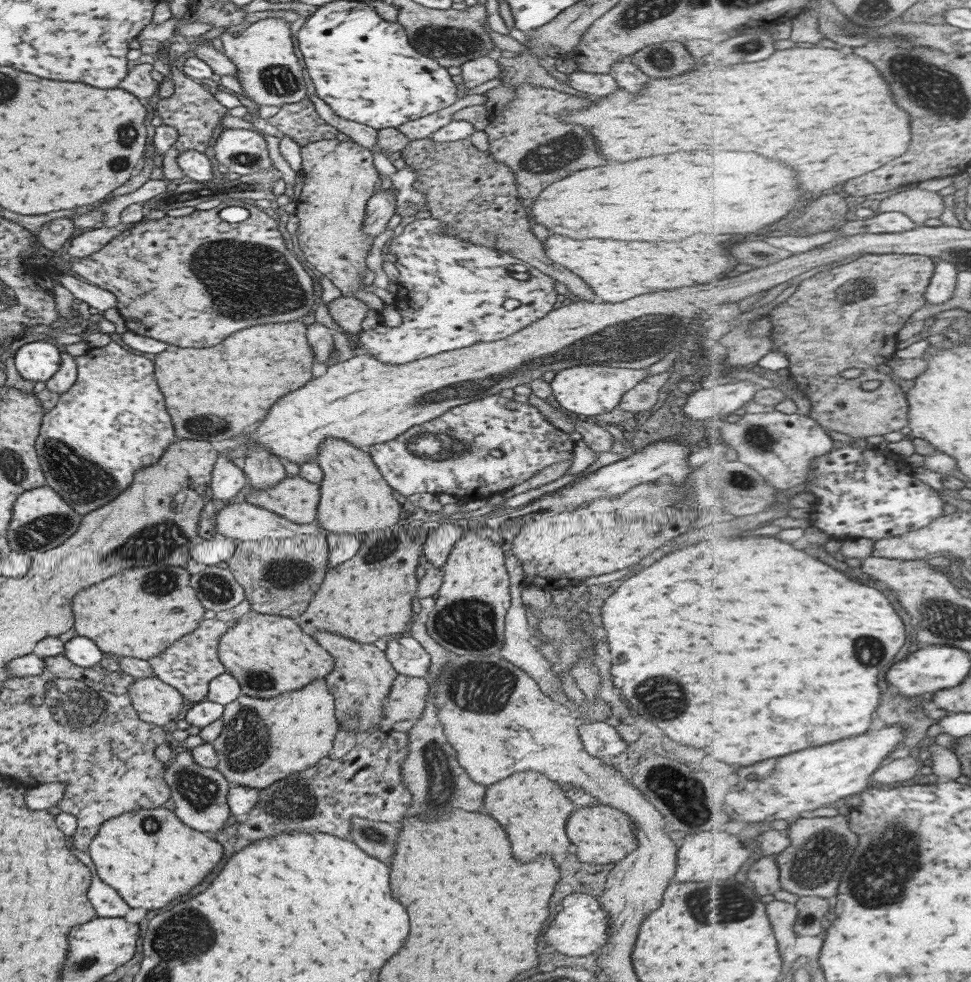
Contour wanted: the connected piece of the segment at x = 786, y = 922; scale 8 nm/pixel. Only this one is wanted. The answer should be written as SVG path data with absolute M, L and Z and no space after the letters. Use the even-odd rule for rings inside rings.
M774 900L767 904L769 909L769 918L773 920L773 928L777 932L779 942L781 944L781 952L785 956L785 960L791 964L799 958L799 954L793 950L797 944L797 934L795 930L795 922L799 918L799 908L796 903L787 903L781 900Z

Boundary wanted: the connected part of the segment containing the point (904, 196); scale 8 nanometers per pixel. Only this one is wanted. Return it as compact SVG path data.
M918 187L891 195L876 205L881 213L897 211L907 214L917 227L921 227L929 218L939 218L946 207L945 196Z

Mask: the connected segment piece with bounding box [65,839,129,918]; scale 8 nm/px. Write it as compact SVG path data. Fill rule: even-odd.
M71 839L65 842L65 846L69 848L75 858L82 862L84 866L87 866L90 872L90 885L87 891L87 898L93 906L95 914L97 917L103 918L121 918L129 912L127 904L107 886L107 884L101 884L97 880L97 875L95 874L95 865L91 862L91 857L89 857L88 852L81 852L80 850L75 850L71 848Z

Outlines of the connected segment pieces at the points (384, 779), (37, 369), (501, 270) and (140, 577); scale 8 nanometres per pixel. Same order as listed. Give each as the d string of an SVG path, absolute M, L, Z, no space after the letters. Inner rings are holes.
M389 727L373 731L365 740L353 745L341 758L321 758L317 764L307 768L304 772L291 772L287 778L281 778L273 782L267 788L257 789L258 801L255 807L246 813L243 824L236 830L236 836L250 841L259 838L273 838L278 833L288 834L289 832L323 832L337 836L341 840L350 840L350 820L357 816L367 820L374 820L375 823L389 823L397 825L399 820L408 811L410 801L409 792L405 784L401 784L401 772L399 765L403 757L407 755L407 734L406 732L394 731Z
M29 338L15 347L11 357L18 376L22 380L37 383L49 380L57 372L61 364L59 355L53 344L45 340L33 342Z
M433 217L410 221L399 234L389 238L389 245L384 249L395 256L393 264L399 273L396 282L399 287L392 304L401 315L402 322L397 328L380 325L373 330L361 330L357 337L364 347L365 354L389 365L405 364L441 352L456 351L478 343L503 339L546 316L553 308L553 303L560 299L553 288L555 281L545 273L526 265L529 278L523 281L516 280L509 276L507 266L525 264L521 259L501 249L477 245L469 240L441 233L441 221ZM505 300L517 300L519 306L512 311L505 310Z
M145 566L145 568L129 568L121 570L117 576L101 580L85 590L77 592L71 600L73 611L73 628L77 635L89 638L101 652L147 660L157 656L173 644L175 640L193 632L200 620L203 620L205 609L195 598L193 588L187 586L189 573L177 566Z

